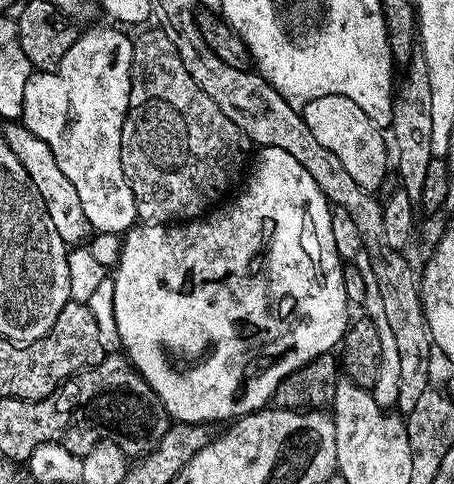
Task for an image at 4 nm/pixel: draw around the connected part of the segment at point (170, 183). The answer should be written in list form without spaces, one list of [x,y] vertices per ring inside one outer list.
[[[163,29],[155,30],[144,31],[140,36],[135,36],[132,39],[130,101],[128,102],[128,112],[122,125],[122,169],[130,189],[134,193],[139,222],[141,224],[162,223],[172,225],[177,221],[191,221],[203,216],[209,208],[221,202],[220,194],[239,177],[240,170],[244,167],[244,162],[250,159],[250,151],[248,155],[250,140],[246,137],[246,133],[242,133],[242,129],[238,129],[238,125],[234,125],[234,121],[230,121],[230,117],[226,117],[226,113],[222,113],[222,109],[218,109],[218,105],[214,105],[214,101],[210,101],[210,97],[206,97],[206,93],[202,93],[198,81],[194,81],[194,77],[190,77],[190,73],[186,73],[186,65],[182,65],[182,57],[178,57],[178,49],[174,49],[174,41],[170,41],[170,37],[166,37]]]

